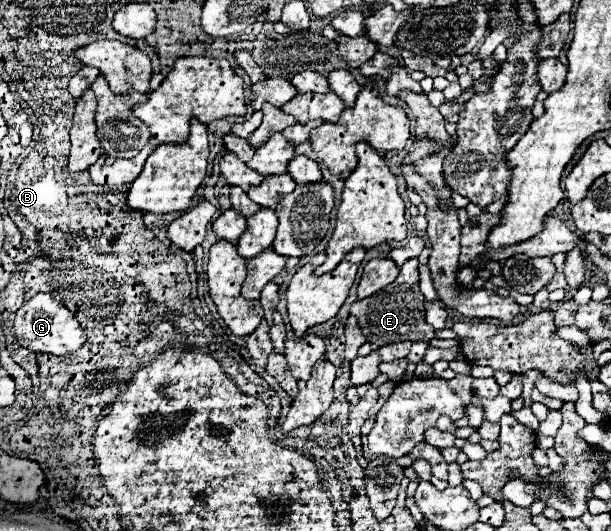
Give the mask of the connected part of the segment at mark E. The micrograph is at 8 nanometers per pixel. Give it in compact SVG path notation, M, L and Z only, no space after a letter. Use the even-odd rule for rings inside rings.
M417 258L405 262L401 266L399 276L395 278L393 284L389 284L389 288L383 288L381 292L377 292L369 298L357 300L351 306L351 314L357 316L363 336L375 348L385 346L389 342L401 342L401 340L411 340L411 342L425 340L425 342L429 342L433 338L431 334L435 330L425 322L425 296L419 290L419 270L417 268L419 268ZM417 334L421 334L421 338ZM423 336L429 336L429 338L423 338Z

